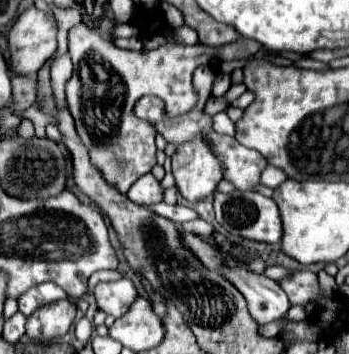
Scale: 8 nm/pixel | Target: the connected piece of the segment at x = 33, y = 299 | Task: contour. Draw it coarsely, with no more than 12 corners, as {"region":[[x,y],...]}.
{"region":[[36,285],[20,299],[20,311],[28,317],[38,307],[66,299],[60,285]]}

